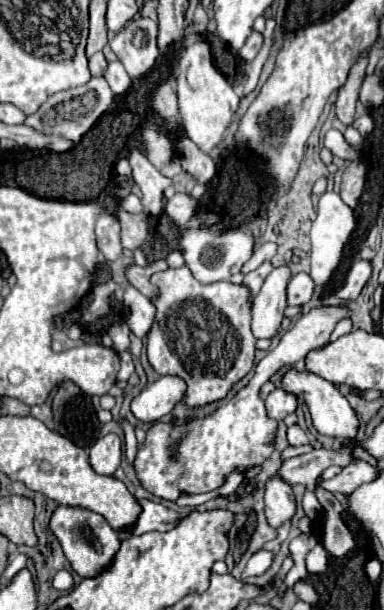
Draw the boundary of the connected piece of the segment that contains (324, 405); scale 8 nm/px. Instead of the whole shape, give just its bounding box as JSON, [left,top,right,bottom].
[281,369,359,437]

